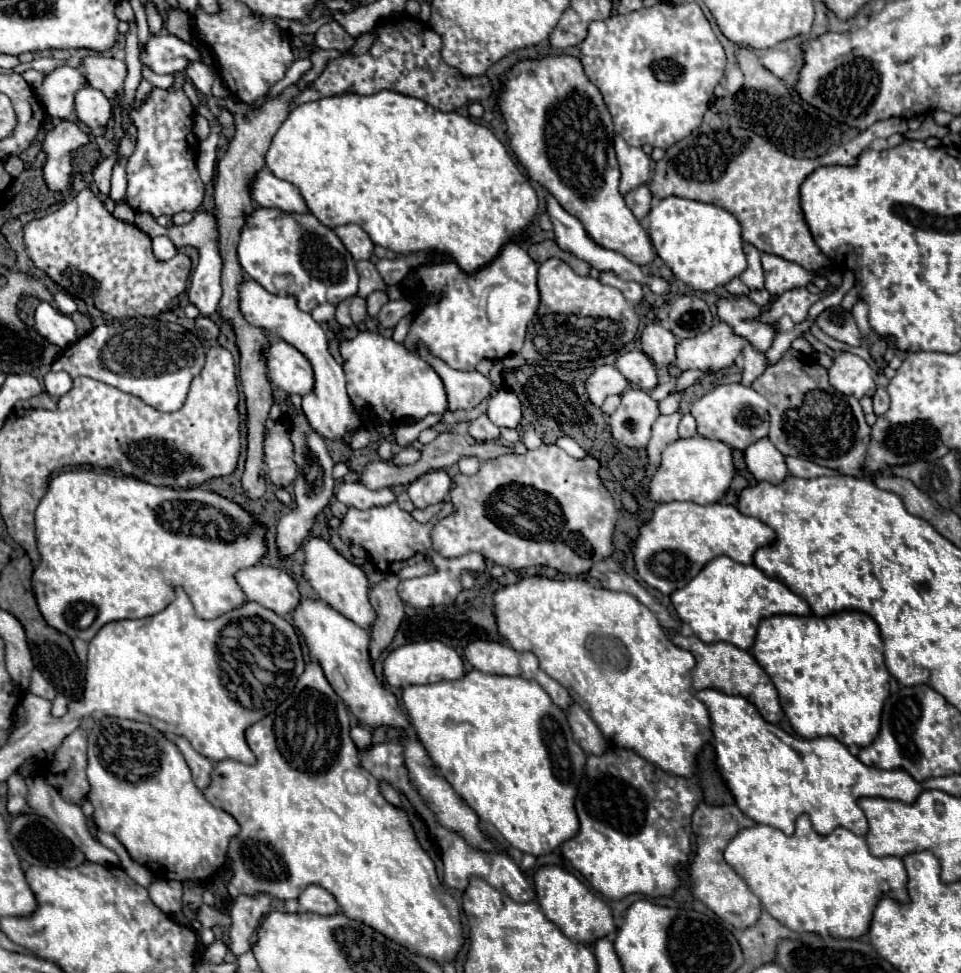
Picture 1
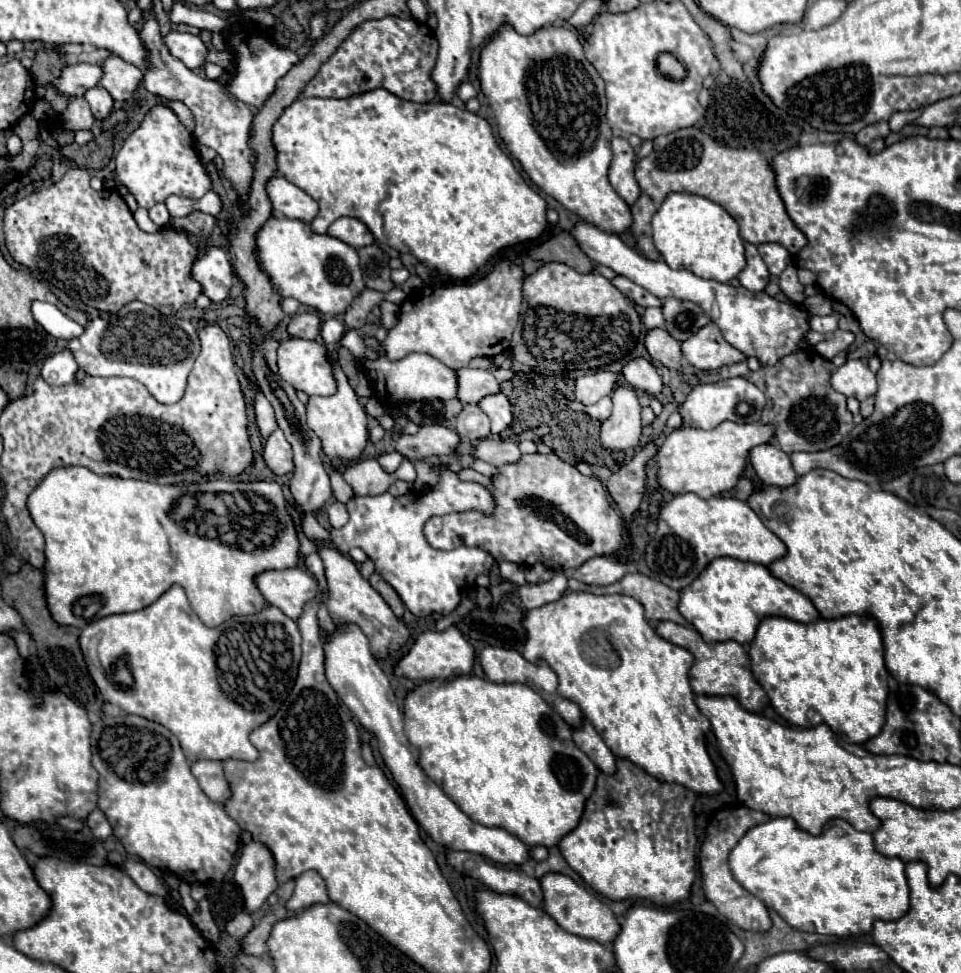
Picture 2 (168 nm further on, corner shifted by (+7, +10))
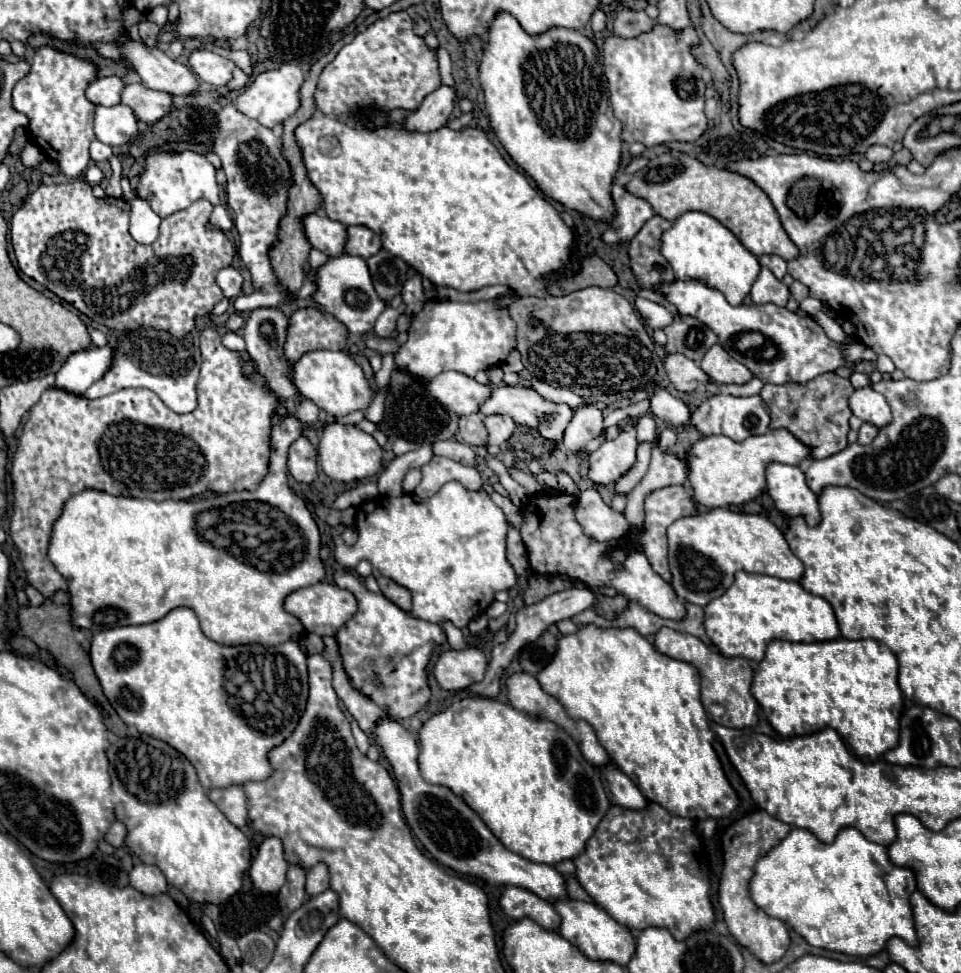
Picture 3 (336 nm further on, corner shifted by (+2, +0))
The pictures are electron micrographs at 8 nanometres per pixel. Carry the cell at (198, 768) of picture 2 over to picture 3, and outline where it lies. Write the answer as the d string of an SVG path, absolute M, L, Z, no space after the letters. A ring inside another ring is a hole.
M227 786L227 788L213 788L207 792L209 800L239 828L247 824L247 804L245 792L241 786Z

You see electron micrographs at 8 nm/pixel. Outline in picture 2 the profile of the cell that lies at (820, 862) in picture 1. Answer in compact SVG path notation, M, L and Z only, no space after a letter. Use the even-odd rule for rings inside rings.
M772 818L766 824L754 826L750 828L744 838L736 844L736 848L730 852L730 870L734 874L734 878L740 882L740 886L744 886L750 894L756 894L756 898L760 898L764 902L764 906L768 910L776 910L792 928L796 930L804 930L804 932L818 932L818 934L828 934L828 936L858 936L858 934L868 934L872 930L872 924L876 920L900 920L908 908L910 908L910 890L908 890L908 882L906 882L906 874L904 874L904 862L898 858L888 858L882 856L880 852L876 852L874 848L874 840L872 834L868 832L858 832L854 830L846 820L837 818L829 821L820 836L812 836L806 830L800 830L796 826L796 822L792 818Z

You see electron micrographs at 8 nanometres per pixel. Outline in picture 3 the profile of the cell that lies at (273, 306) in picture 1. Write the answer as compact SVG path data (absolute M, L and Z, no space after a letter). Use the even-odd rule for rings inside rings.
M329 422L321 430L321 442L319 442L319 464L323 472L337 482L355 482L369 478L381 470L381 448L373 440L371 434L363 432L355 424L341 424L341 422Z

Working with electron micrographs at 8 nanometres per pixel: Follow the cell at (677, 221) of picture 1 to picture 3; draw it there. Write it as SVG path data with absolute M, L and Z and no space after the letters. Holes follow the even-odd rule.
M685 212L661 236L661 254L671 264L675 278L699 280L723 292L729 304L741 304L749 294L761 266L757 258L739 242L739 238L725 228L717 218L705 212Z

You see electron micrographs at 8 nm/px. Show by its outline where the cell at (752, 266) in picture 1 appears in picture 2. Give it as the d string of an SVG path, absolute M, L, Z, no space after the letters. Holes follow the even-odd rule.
M746 244L746 260L748 260L746 268L740 272L738 280L744 288L748 288L752 292L762 292L770 282L770 272L768 272L764 260L760 258L756 246Z

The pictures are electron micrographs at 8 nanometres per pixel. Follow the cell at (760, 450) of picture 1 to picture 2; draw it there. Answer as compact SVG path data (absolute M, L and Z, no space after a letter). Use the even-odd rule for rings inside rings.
M762 444L756 446L750 452L750 462L758 474L758 478L766 484L766 486L776 486L776 488L788 488L792 484L796 484L798 476L792 470L792 462L790 456L786 452L782 452L778 446L774 444Z

